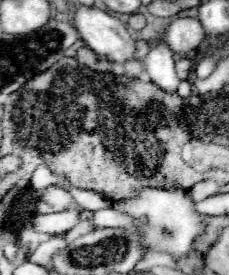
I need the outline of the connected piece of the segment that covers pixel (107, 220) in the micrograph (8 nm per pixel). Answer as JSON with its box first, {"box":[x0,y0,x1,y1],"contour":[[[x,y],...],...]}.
{"box":[90,207,130,229],"contour":[[[112,207],[94,211],[90,221],[92,221],[92,227],[96,227],[96,229],[102,229],[102,227],[126,227],[126,225],[130,225],[130,219],[126,215],[122,215],[122,213],[116,213]]]}

